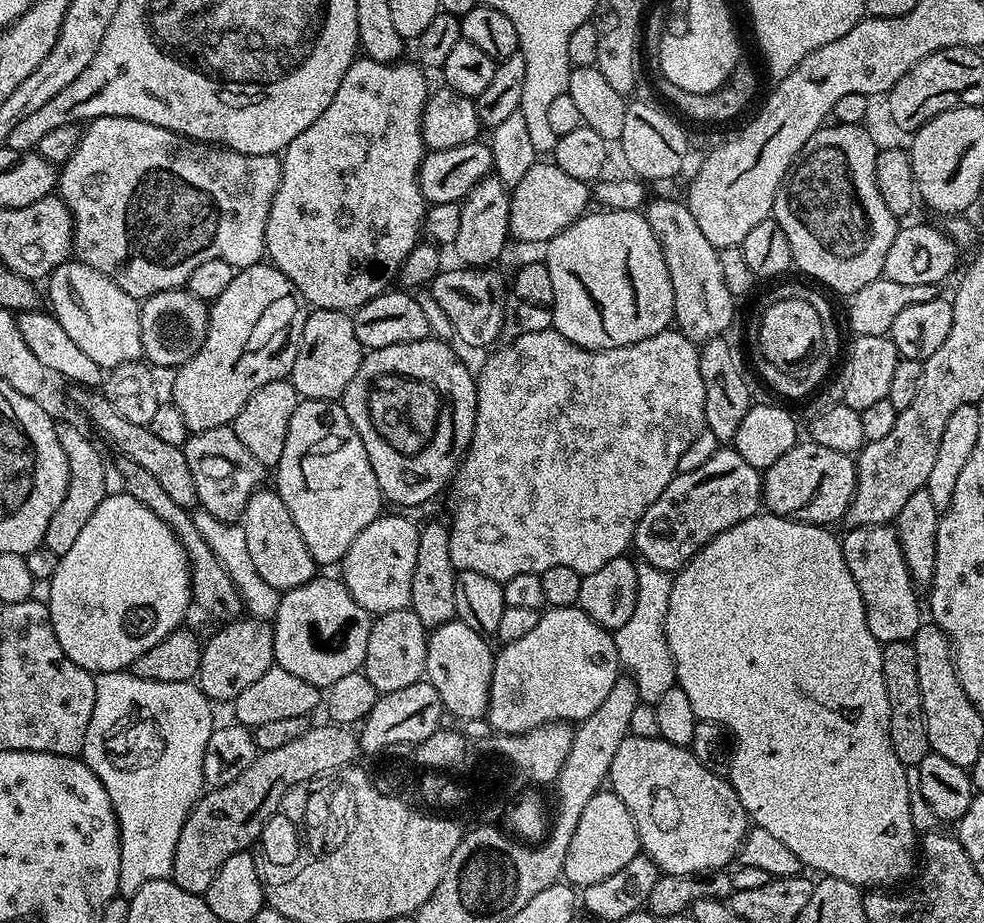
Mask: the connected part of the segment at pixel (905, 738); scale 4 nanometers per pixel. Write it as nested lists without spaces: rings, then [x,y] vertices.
[[[907,640],[890,642],[882,647],[882,678],[886,682],[886,698],[890,702],[890,746],[894,746],[894,754],[905,766],[915,766],[926,758],[928,753],[928,727],[922,710],[922,690],[918,686],[918,654],[914,654],[914,646]]]

